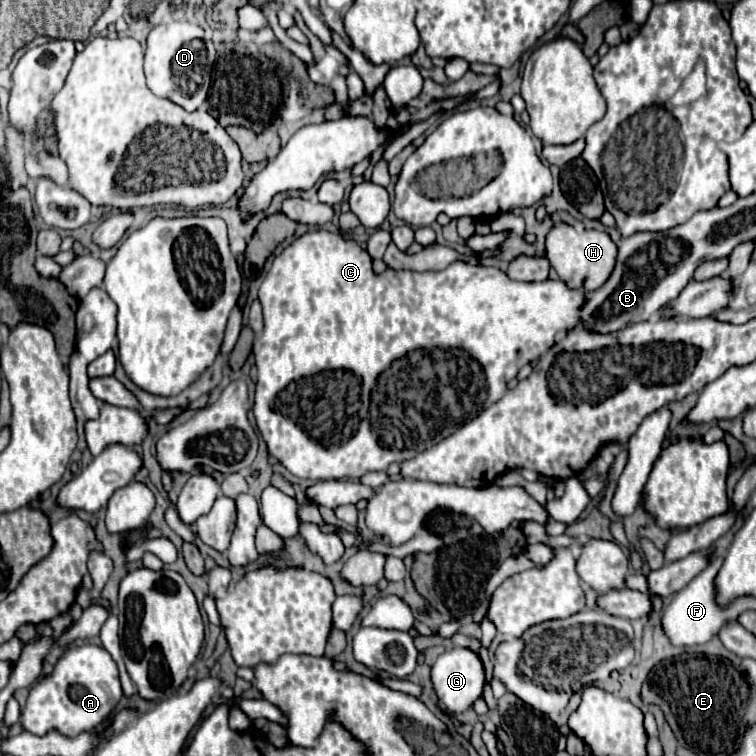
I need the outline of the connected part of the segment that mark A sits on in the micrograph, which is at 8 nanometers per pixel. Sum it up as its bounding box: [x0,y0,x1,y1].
[21,644,121,736]

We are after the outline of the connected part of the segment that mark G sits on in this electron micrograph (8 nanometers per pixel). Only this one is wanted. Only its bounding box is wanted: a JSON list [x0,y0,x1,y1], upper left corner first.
[431,648,485,712]

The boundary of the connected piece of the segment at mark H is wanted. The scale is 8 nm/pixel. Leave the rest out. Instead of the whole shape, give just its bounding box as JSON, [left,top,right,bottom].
[545,222,617,290]

